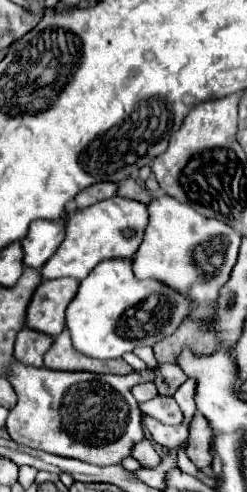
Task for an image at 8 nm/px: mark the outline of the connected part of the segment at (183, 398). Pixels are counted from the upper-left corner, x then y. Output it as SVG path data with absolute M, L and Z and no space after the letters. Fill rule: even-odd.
M185 380L179 390L175 392L175 402L179 404L181 412L183 412L183 422L181 424L189 424L191 416L195 414L195 402L193 402L193 390L195 390L195 382L193 380Z

